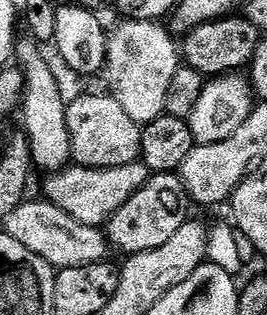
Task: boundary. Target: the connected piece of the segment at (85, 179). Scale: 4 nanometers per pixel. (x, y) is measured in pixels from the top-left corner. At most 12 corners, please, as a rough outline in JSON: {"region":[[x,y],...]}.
{"region":[[145,163],[69,165],[43,198],[103,228],[146,185]]}

